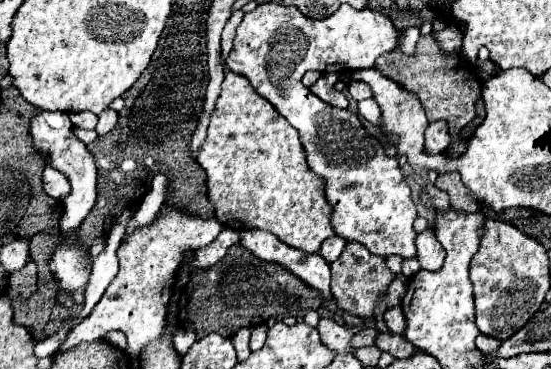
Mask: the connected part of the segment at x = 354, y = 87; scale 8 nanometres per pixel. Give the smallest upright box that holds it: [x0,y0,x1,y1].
[348,81,370,101]

